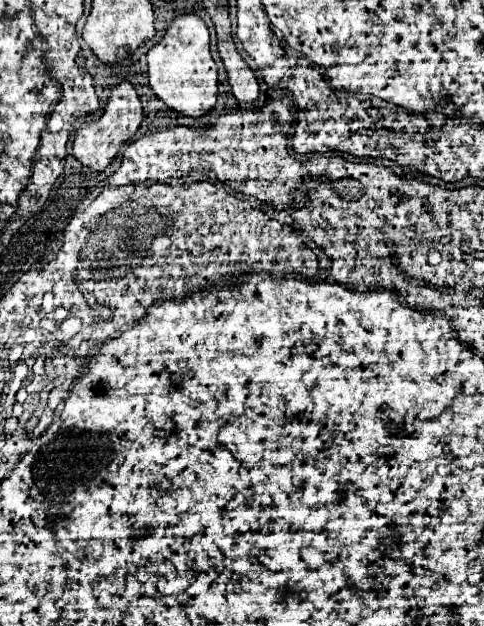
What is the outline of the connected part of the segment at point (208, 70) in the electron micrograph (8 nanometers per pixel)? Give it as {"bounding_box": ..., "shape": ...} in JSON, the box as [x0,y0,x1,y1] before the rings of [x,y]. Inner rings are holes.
{"bounding_box":[148,13,218,117],"shape":[[[196,13],[176,15],[160,43],[148,51],[148,79],[154,93],[166,103],[166,107],[200,117],[216,105],[218,97],[218,69],[210,55],[210,33],[206,23]]]}

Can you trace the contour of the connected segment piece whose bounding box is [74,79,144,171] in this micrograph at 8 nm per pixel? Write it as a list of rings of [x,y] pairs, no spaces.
[[[122,79],[112,89],[112,95],[110,95],[108,105],[102,111],[102,115],[98,119],[86,121],[76,131],[76,137],[74,137],[74,157],[82,165],[86,165],[86,167],[90,167],[94,171],[104,171],[110,165],[110,161],[116,157],[120,147],[134,137],[134,133],[138,131],[138,127],[142,123],[142,117],[144,115],[142,115],[142,105],[140,105],[136,87],[128,79]]]

